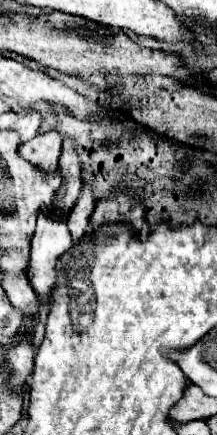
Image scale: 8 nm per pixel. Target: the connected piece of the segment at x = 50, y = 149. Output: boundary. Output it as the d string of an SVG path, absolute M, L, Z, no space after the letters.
M56 130L38 134L36 138L20 146L20 156L40 166L42 170L56 170L60 154L62 154L62 134Z

